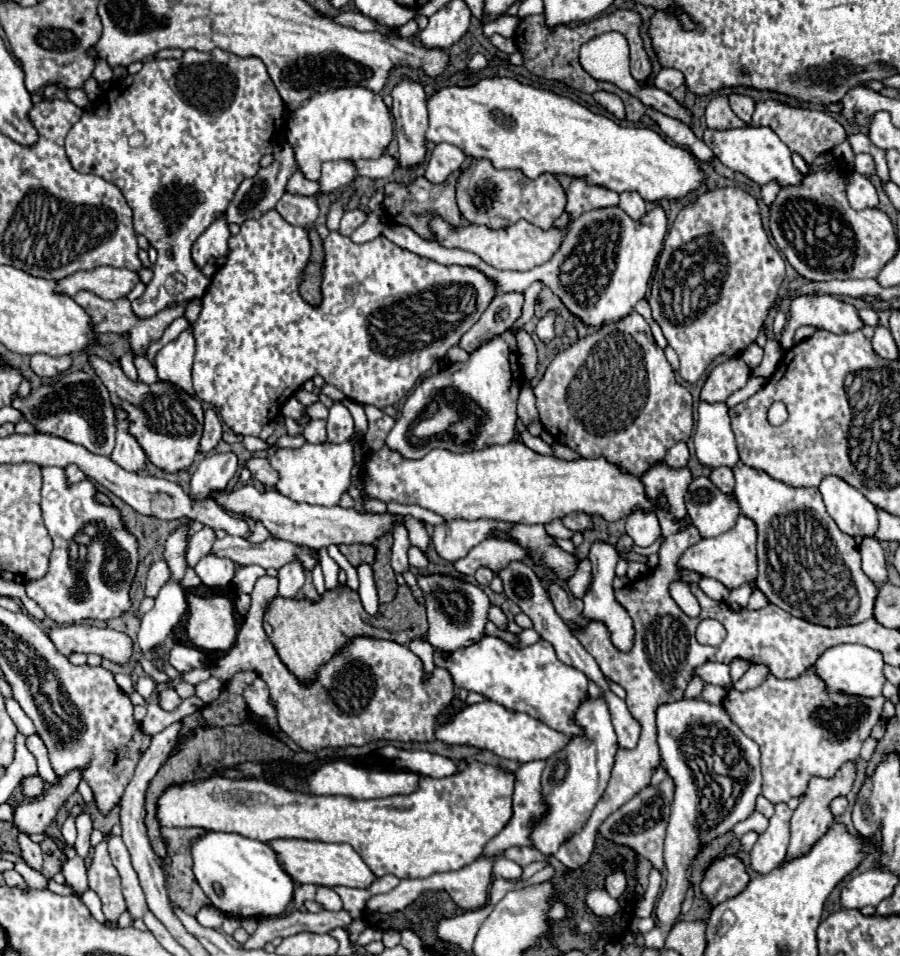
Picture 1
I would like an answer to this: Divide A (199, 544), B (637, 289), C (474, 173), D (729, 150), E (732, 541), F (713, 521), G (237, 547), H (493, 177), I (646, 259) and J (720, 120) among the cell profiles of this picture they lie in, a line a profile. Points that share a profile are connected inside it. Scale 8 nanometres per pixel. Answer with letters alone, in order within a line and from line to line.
A
B I
C H
D
E
F
G
J

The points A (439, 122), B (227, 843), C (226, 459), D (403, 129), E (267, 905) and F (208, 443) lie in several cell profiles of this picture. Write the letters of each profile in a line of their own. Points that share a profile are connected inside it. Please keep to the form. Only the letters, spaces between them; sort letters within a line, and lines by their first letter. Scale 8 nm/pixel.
A
B E
C
D
F

